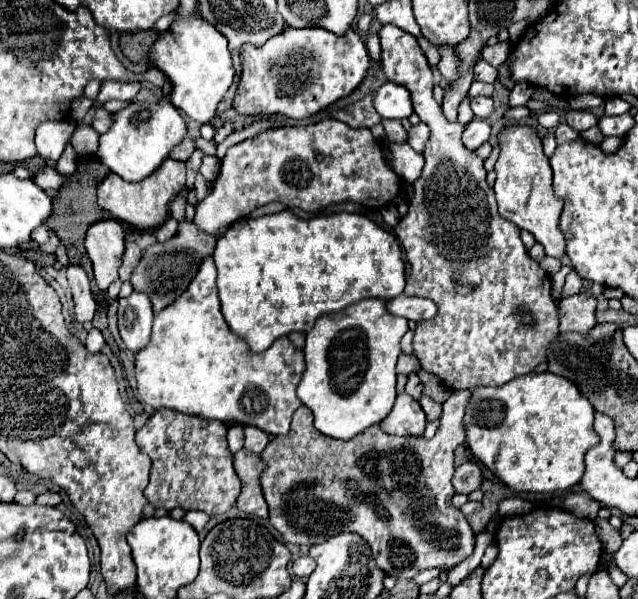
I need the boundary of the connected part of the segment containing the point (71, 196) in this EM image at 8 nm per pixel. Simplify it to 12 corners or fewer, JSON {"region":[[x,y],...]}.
{"region":[[82,155],[46,225],[78,265],[84,231],[104,217],[94,193],[110,173]]}

